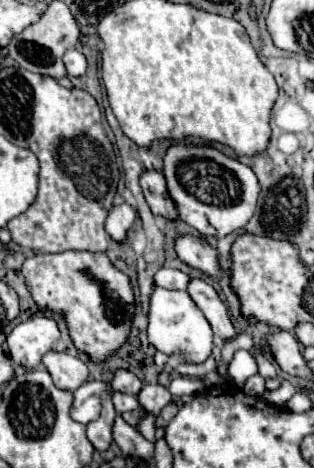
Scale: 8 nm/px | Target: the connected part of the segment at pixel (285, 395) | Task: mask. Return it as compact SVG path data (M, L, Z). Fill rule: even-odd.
M284 380L278 390L266 390L266 392L262 394L262 398L264 398L266 402L270 402L270 404L286 406L286 402L288 402L294 394L296 394L296 388L294 388L288 380Z

